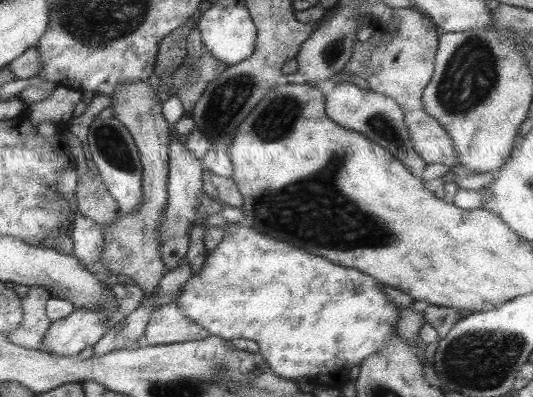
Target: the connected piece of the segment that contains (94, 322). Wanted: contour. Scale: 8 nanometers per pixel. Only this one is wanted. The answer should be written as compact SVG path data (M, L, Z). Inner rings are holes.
M78 308L56 322L51 322L45 332L42 351L56 356L74 356L89 346L94 346L108 330L108 319L97 308Z

